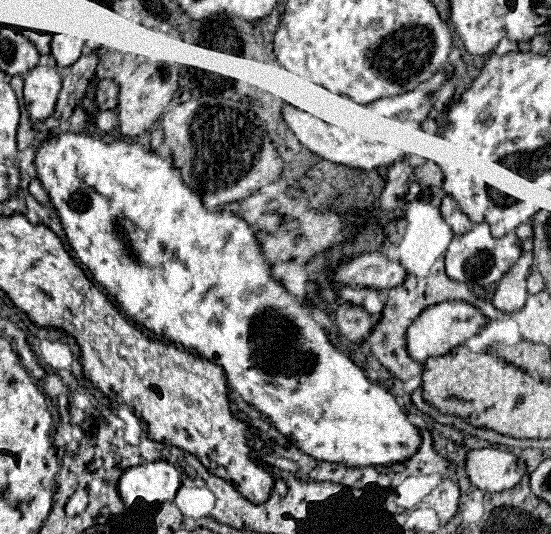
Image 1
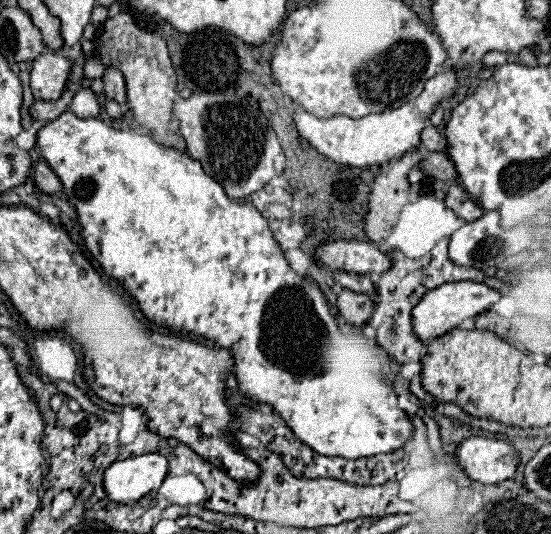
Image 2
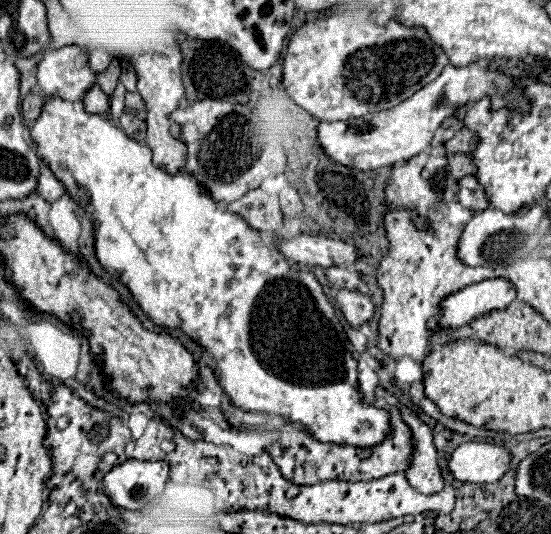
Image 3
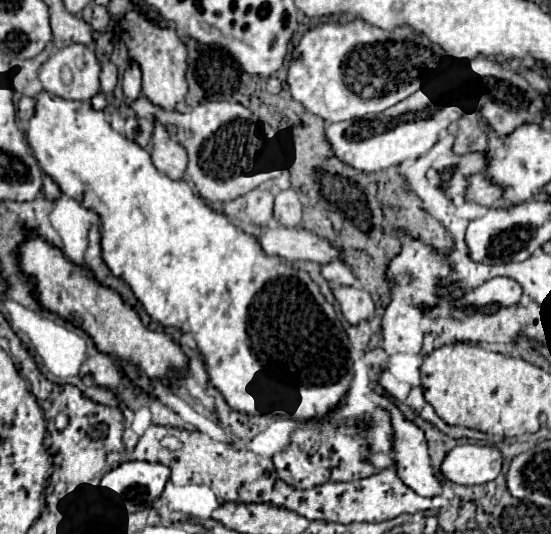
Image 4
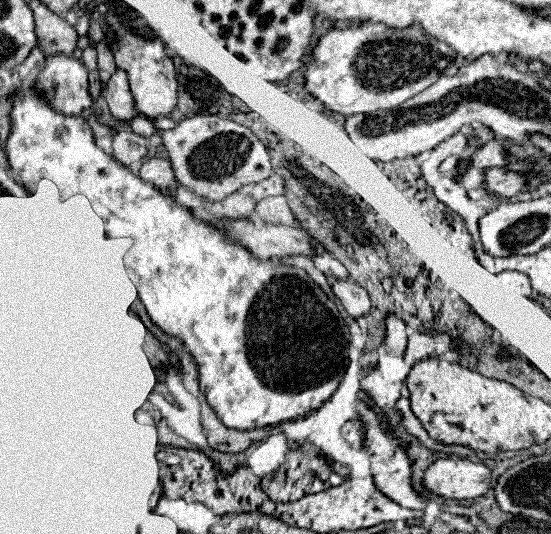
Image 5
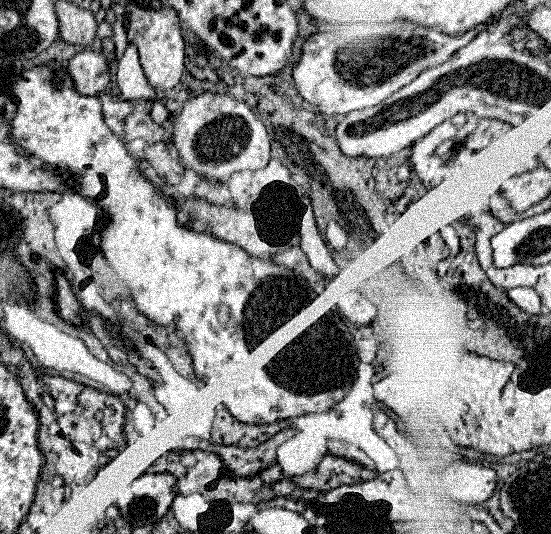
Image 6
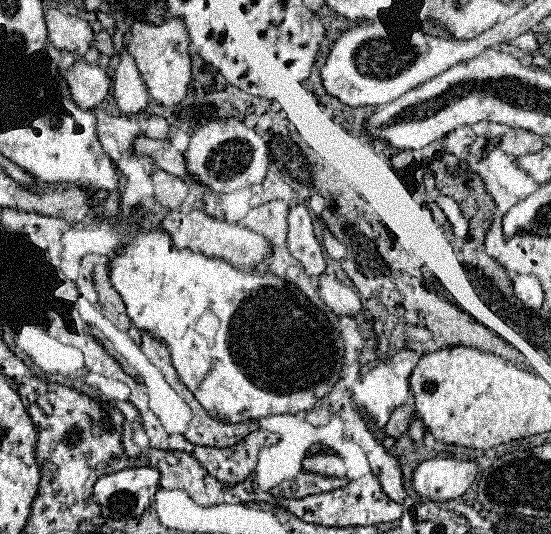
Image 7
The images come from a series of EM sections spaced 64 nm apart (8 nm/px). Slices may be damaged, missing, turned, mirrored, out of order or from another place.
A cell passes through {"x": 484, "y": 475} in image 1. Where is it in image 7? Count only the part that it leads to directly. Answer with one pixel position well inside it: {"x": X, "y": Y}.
{"x": 439, "y": 479}

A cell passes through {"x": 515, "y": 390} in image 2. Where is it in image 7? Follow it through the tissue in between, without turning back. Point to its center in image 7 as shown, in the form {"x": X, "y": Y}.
{"x": 463, "y": 395}

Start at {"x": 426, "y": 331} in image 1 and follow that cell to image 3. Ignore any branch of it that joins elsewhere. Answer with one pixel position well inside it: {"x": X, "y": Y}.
{"x": 477, "y": 300}

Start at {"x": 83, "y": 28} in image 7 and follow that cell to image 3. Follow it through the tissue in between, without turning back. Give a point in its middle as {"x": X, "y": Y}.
{"x": 65, "y": 32}

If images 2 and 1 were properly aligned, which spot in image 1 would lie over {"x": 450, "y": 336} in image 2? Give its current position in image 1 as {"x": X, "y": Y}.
{"x": 451, "y": 357}

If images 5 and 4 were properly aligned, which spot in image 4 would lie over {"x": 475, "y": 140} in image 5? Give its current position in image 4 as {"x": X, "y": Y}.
{"x": 468, "y": 142}

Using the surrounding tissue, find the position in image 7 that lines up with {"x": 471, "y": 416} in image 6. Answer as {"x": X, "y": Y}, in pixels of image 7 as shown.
{"x": 457, "y": 409}

